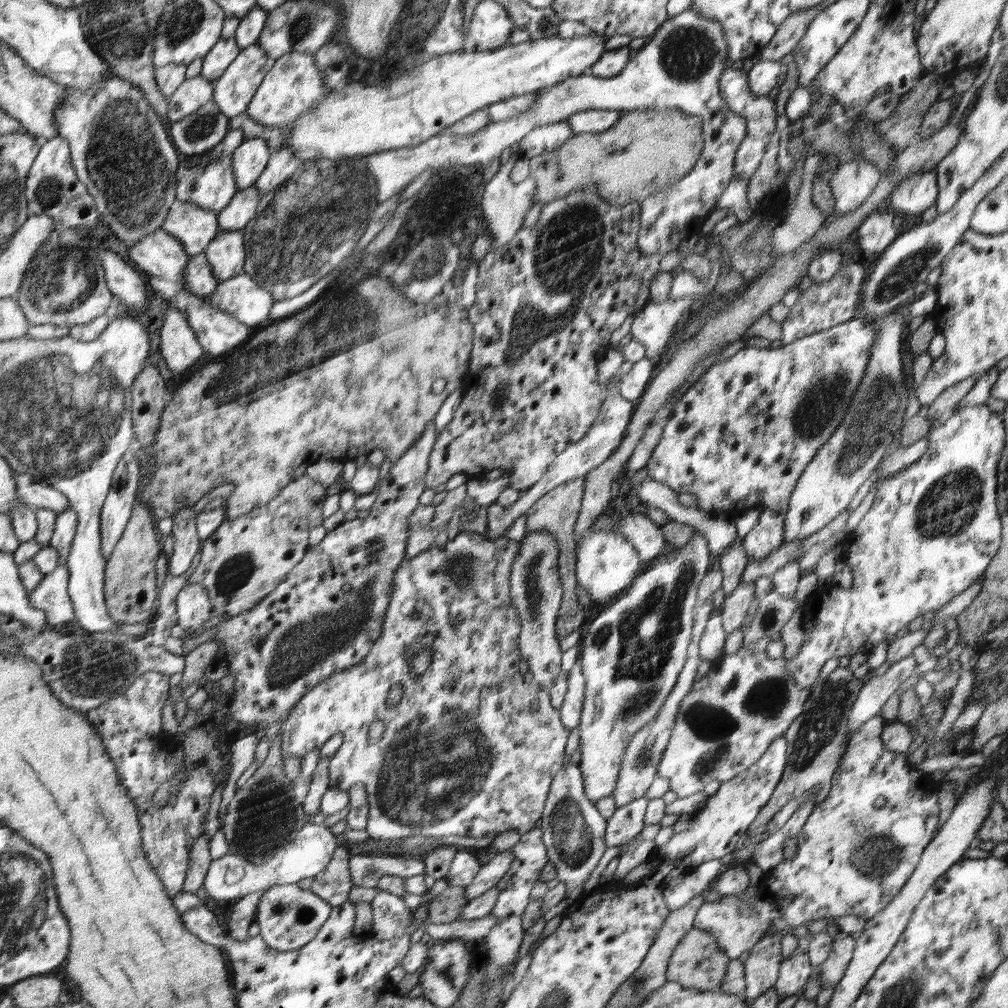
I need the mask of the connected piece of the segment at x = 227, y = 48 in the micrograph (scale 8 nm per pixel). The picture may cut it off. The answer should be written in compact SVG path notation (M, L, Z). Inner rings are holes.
M234 38L221 40L203 58L200 76L208 81L218 81L239 56L241 50L242 48L238 46Z

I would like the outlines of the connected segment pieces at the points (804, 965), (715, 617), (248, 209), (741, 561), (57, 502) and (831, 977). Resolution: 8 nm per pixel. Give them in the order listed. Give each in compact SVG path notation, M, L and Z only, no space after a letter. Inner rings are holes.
M795 949L791 954L786 955L781 960L779 976L775 982L774 991L776 991L776 995L791 997L798 994L802 988L805 988L812 969L806 952Z
M717 607L711 612L710 620L708 620L701 640L697 645L699 656L703 660L713 662L724 654L724 642L728 634L723 630L721 609L722 607Z
M255 185L239 189L230 204L219 212L220 232L242 230L256 214L261 197Z
M737 536L730 547L728 553L724 553L720 560L720 569L723 572L723 581L721 589L725 596L730 596L732 591L741 582L741 574L743 574L746 565L748 565L748 555L744 551L743 537Z
M16 472L16 482L18 482L18 495L26 504L34 505L39 510L56 510L58 514L70 509L67 496L55 488L54 483L38 482L30 475L18 472Z
M839 930L833 937L833 945L828 959L820 965L820 986L822 989L833 988L845 976L856 946L855 938Z

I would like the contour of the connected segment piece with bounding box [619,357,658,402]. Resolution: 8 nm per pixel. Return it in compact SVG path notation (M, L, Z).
M644 357L632 365L628 374L622 375L619 386L619 394L622 398L632 402L644 394L647 384L658 370L654 365L655 359Z

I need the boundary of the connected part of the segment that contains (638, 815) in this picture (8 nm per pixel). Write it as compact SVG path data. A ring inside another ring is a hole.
M644 795L614 811L614 814L607 820L605 830L608 848L625 844L629 840L632 842L640 836L645 826L644 819L648 801L648 797Z

